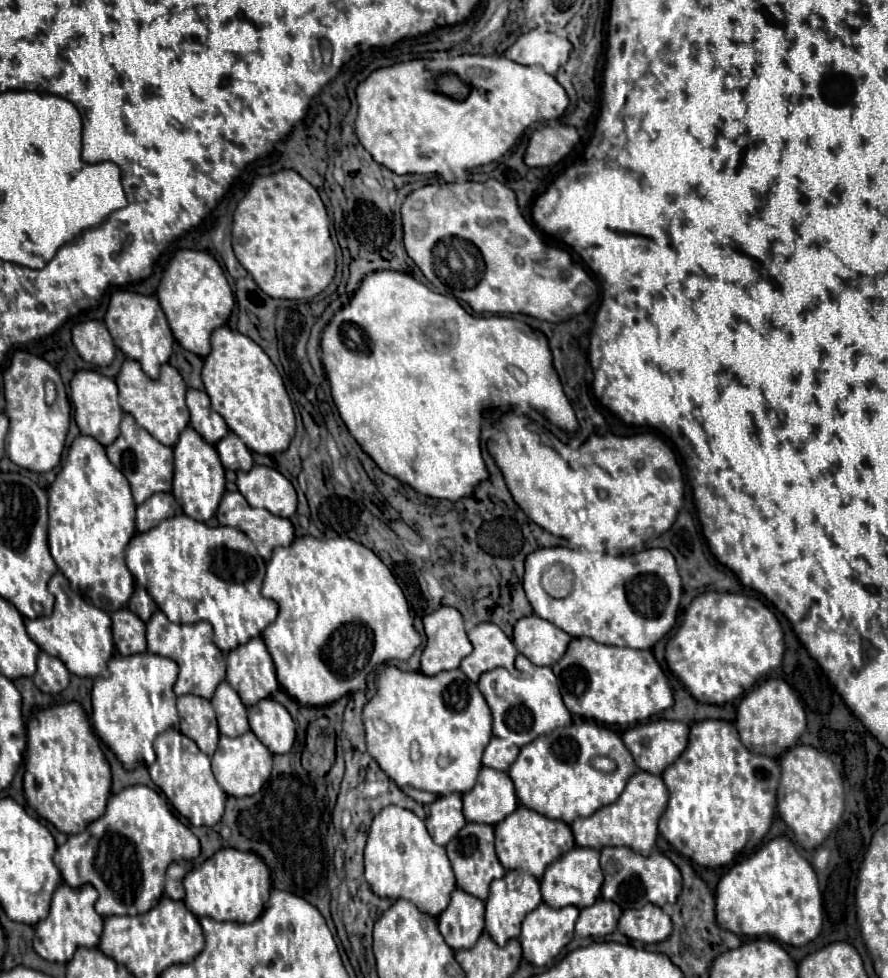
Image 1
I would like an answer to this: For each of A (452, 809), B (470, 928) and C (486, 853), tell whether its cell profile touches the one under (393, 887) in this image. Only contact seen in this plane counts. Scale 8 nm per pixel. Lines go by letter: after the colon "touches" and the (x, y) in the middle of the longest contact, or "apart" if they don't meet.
A: touches (431, 836)
B: touches (448, 903)
C: touches (451, 865)

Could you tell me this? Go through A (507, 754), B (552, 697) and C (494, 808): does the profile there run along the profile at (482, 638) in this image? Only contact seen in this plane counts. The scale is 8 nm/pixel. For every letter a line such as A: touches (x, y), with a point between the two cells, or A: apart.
A: apart
B: touches (500, 666)
C: apart

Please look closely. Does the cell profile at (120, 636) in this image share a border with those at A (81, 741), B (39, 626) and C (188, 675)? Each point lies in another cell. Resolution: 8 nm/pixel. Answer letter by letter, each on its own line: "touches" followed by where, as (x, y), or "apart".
A: apart
B: touches (112, 633)
C: touches (145, 638)

